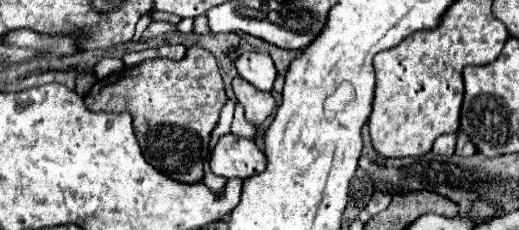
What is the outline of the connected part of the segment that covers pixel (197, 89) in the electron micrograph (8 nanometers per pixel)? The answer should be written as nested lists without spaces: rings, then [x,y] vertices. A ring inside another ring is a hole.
[[[190,47],[186,57],[180,61],[148,59],[136,67],[126,67],[124,73],[116,73],[116,75],[110,75],[108,79],[96,81],[96,85],[86,93],[84,103],[90,111],[96,111],[96,113],[128,111],[134,119],[134,133],[146,161],[176,181],[196,183],[202,179],[202,163],[208,155],[210,133],[220,119],[220,111],[226,99],[228,97],[224,93],[224,83],[214,55],[202,47]]]

